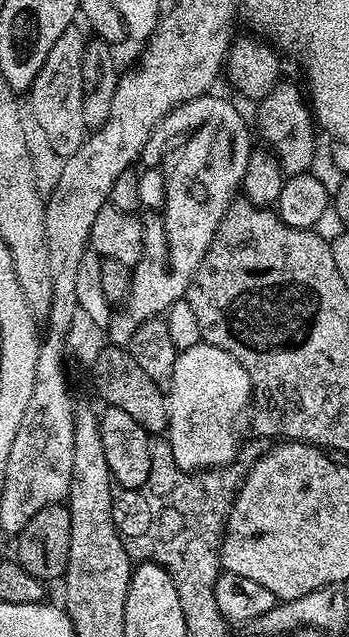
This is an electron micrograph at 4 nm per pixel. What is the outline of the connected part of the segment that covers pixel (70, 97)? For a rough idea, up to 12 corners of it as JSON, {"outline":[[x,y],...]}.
{"outline":[[72,26],[53,42],[29,90],[31,116],[66,158],[89,135]]}

